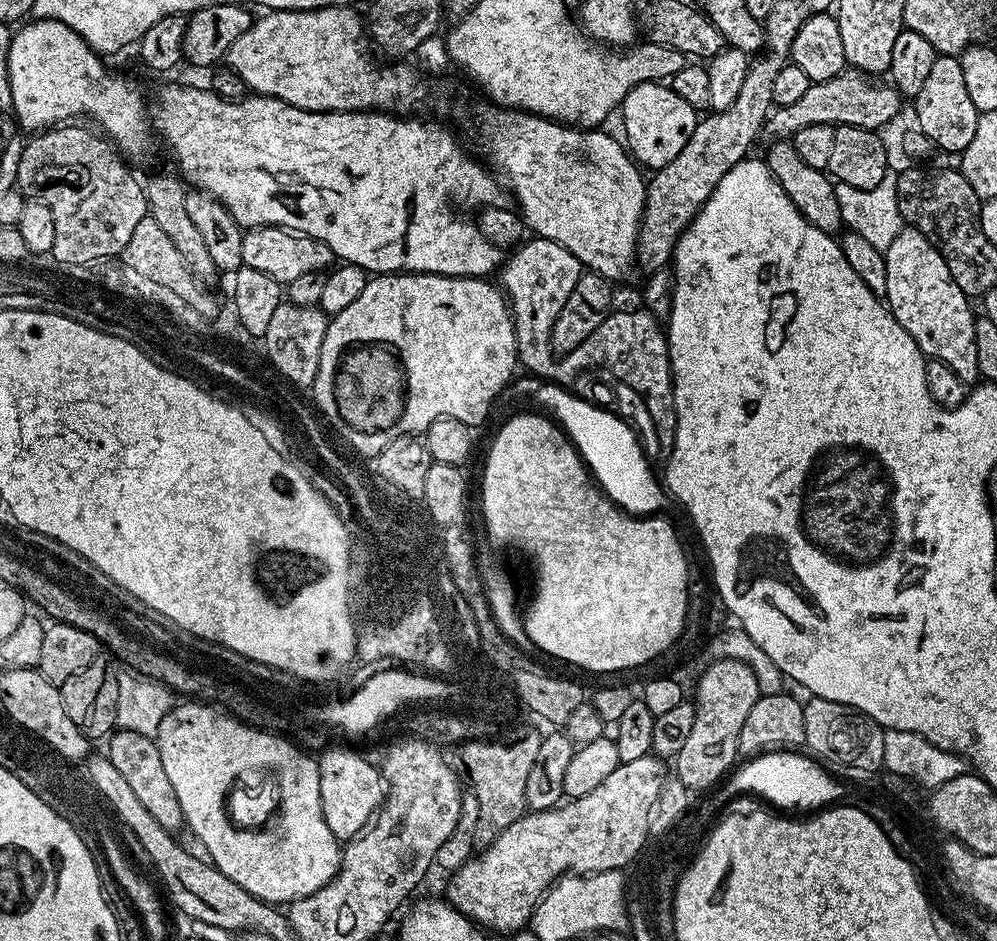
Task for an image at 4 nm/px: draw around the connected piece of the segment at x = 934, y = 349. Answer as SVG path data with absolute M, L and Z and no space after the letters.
M904 226L889 248L883 251L883 256L886 266L886 290L883 299L893 318L904 327L906 334L910 334L910 338L914 338L914 342L918 342L925 357L946 362L946 366L950 366L950 370L954 370L960 380L975 381L980 376L978 354L974 351L974 326L977 317L972 316L968 309L970 297L958 290L958 282L950 278L950 266L946 266L942 254L938 254L926 234L916 228Z

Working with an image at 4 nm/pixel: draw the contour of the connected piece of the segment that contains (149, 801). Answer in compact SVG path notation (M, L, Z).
M121 728L111 733L107 744L107 758L118 768L122 777L126 778L127 785L134 790L135 797L146 806L146 810L153 815L154 819L163 828L183 829L185 822L182 808L178 806L178 798L174 794L174 788L170 786L170 778L166 778L166 770L162 767L162 756L158 754L155 739L151 736L134 734L134 730Z

